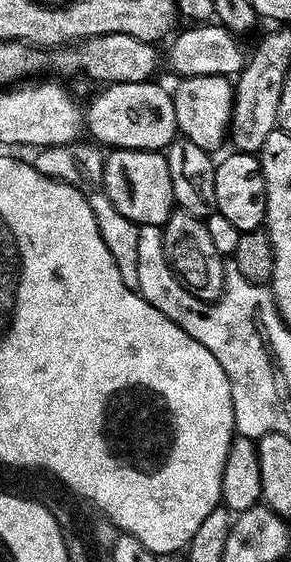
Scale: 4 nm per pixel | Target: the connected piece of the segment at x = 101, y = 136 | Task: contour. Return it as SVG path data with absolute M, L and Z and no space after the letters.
M157 82L111 83L90 102L86 114L89 137L99 145L121 150L163 151L177 137L176 110L171 91Z

